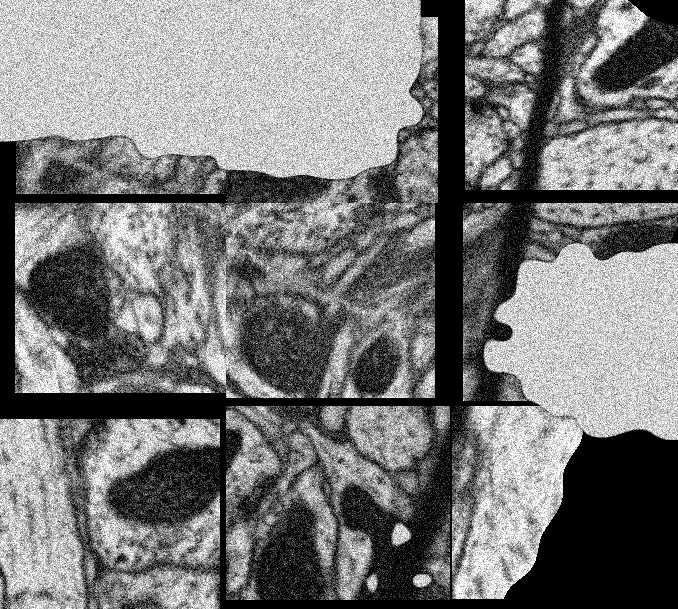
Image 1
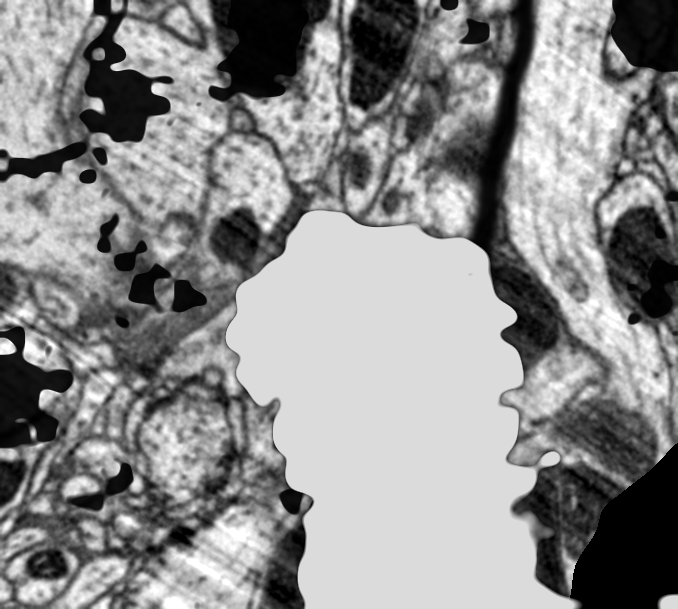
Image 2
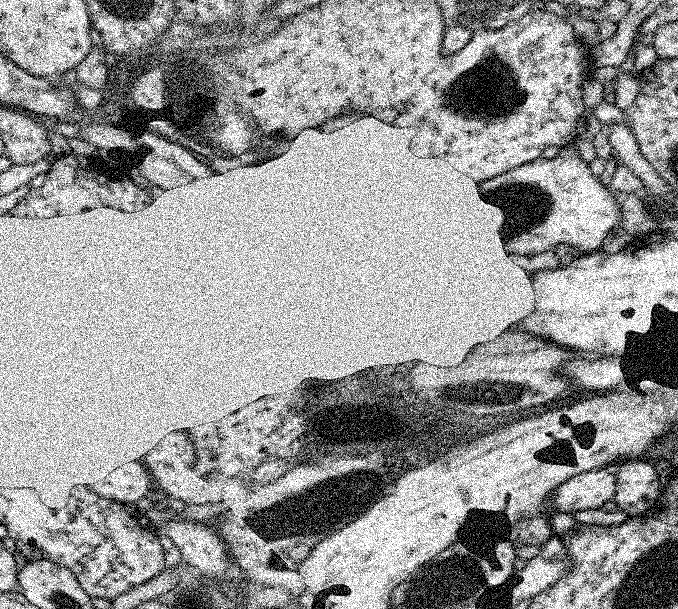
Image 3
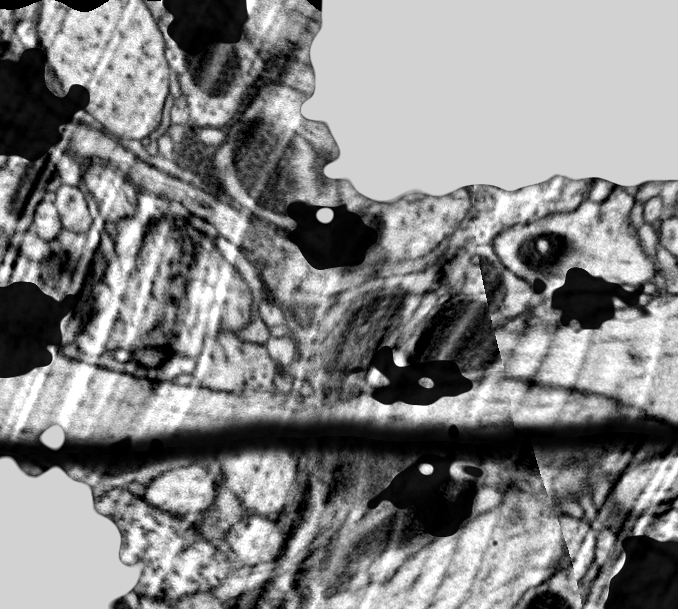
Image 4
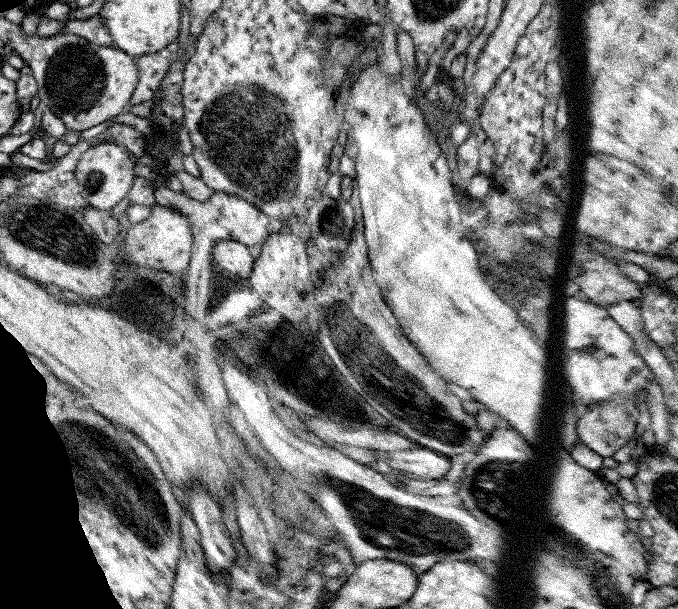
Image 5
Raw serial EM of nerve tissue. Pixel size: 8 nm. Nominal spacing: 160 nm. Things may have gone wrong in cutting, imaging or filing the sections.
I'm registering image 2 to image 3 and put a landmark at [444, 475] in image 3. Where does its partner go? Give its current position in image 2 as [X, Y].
[524, 202]

